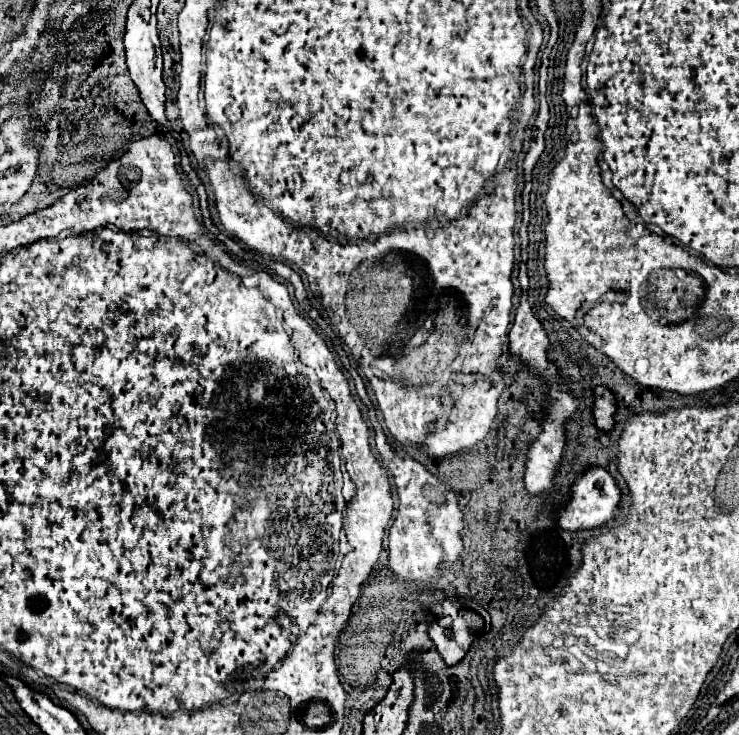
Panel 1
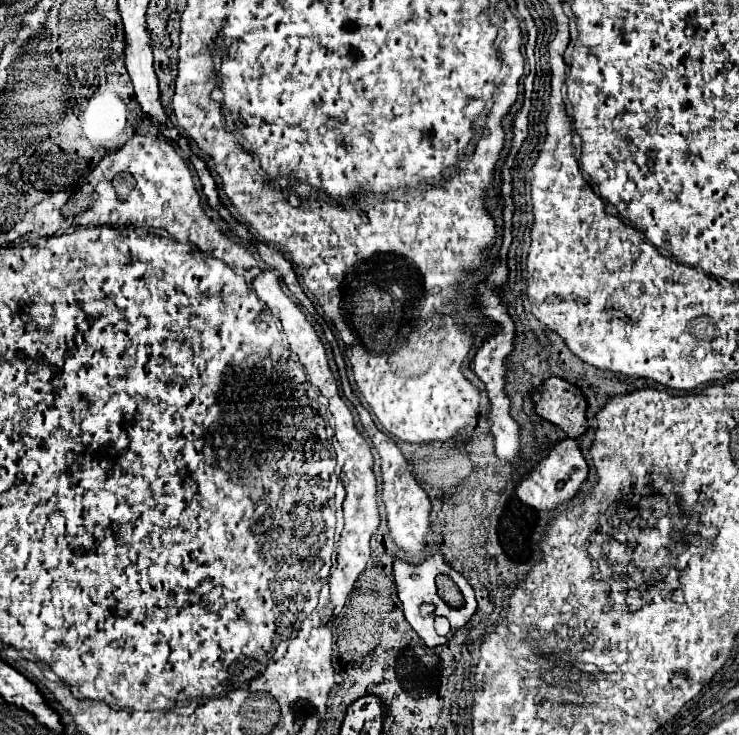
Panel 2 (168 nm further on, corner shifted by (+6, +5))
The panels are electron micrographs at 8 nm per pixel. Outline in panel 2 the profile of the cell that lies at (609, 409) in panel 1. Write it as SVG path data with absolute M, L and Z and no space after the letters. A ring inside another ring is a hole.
M551 377L541 387L543 395L541 397L533 395L537 403L537 413L547 421L555 423L557 427L561 427L567 433L567 437L571 439L581 437L589 429L585 415L589 403L581 389L559 377Z

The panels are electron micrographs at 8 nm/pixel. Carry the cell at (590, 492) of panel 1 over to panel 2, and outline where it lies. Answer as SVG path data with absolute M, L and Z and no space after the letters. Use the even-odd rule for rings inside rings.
M565 439L565 441L557 443L549 451L549 455L535 467L535 471L531 471L531 475L527 475L517 485L517 495L525 505L533 505L535 509L543 509L543 511L553 511L561 503L571 501L579 493L579 489L587 481L587 477L589 477L589 467L587 467L577 443L573 439Z

